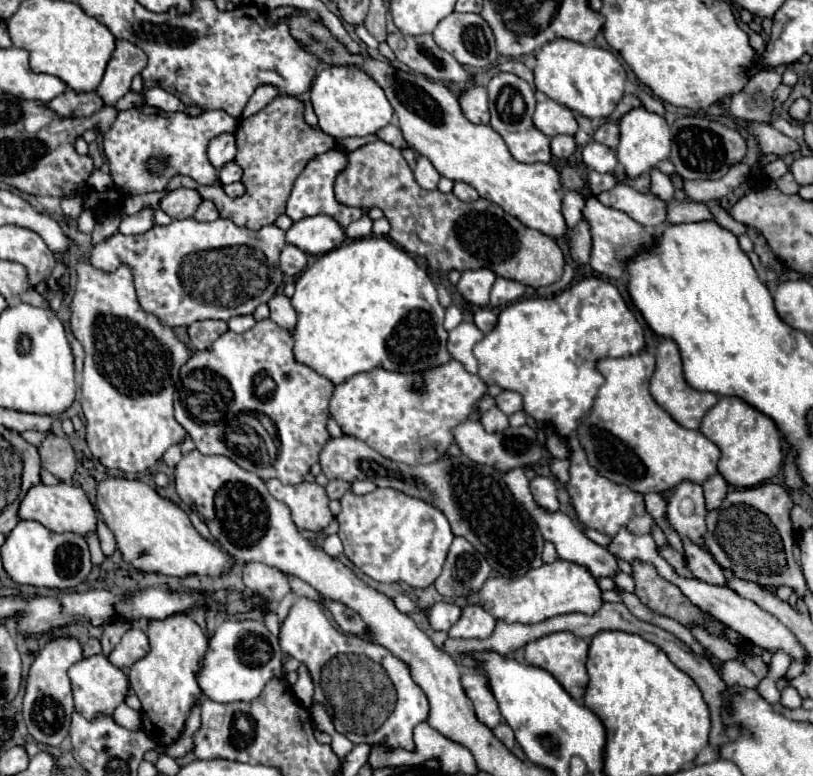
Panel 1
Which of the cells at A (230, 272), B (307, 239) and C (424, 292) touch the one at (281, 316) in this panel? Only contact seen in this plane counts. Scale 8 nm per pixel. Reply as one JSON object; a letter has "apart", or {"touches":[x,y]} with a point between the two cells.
{"A":{"touches":[273,294]},"B":"apart","C":{"touches":[295,314]}}

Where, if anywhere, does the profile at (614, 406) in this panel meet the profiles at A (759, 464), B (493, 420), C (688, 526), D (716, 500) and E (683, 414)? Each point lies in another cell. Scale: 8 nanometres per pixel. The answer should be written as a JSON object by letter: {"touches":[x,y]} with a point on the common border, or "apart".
{"A":{"touches":[716,445]},"B":"apart","C":{"touches":[683,481]},"D":{"touches":[710,477]},"E":{"touches":[660,405]}}

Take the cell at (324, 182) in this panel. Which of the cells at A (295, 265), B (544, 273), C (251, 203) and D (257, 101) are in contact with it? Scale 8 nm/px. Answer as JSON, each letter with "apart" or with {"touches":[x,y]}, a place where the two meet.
{"A":"apart","B":{"touches":[334,182]},"C":{"touches":[300,173]},"D":"apart"}

